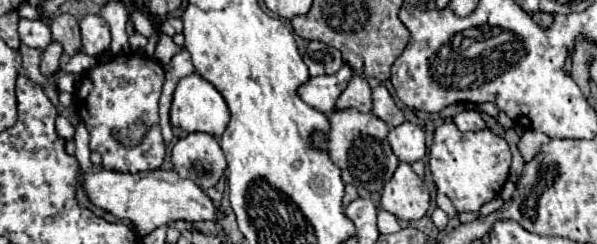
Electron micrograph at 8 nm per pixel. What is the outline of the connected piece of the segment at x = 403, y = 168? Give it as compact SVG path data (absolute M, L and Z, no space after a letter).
M400 162L392 180L382 190L380 206L400 220L420 220L426 214L430 194L410 164Z

